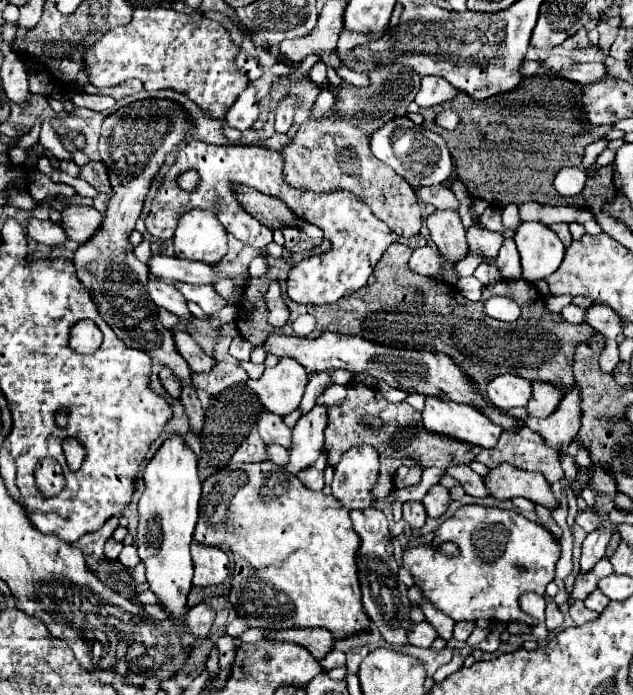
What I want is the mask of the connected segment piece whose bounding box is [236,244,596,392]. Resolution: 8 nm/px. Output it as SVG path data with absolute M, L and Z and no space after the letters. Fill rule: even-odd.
M390 244L380 262L376 264L376 282L372 286L362 286L350 296L340 298L336 304L328 304L324 308L312 308L302 306L300 312L292 312L290 320L282 328L272 328L268 324L268 308L264 302L264 294L268 290L270 280L278 278L280 282L286 280L284 260L268 258L270 272L266 278L252 278L252 282L246 286L248 302L244 306L238 306L238 318L236 326L238 332L252 344L260 346L268 334L282 332L292 334L292 320L298 318L302 312L308 312L316 318L316 334L322 334L324 330L350 334L350 336L362 336L366 340L394 346L394 348L410 348L410 350L430 350L430 352L444 352L464 368L464 372L478 382L480 386L488 384L492 378L500 374L516 374L526 380L542 380L550 382L560 388L560 392L568 392L570 386L564 384L564 380L574 380L572 372L572 360L574 350L582 342L588 342L592 334L596 332L588 324L570 324L560 314L552 314L544 306L544 296L526 280L500 280L496 286L486 286L482 292L482 300L488 296L506 296L514 300L522 314L516 322L500 322L484 314L482 300L470 302L460 294L458 288L452 284L446 284L442 280L418 276L408 268L410 248L402 244ZM414 290L424 290L424 298L414 298Z

